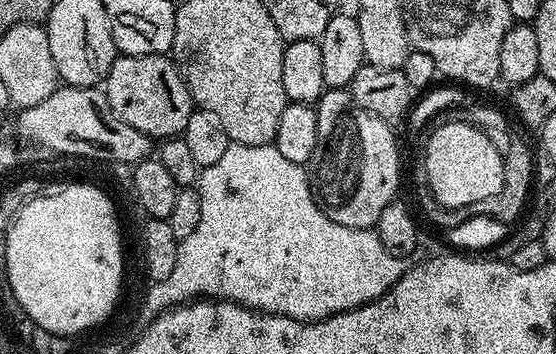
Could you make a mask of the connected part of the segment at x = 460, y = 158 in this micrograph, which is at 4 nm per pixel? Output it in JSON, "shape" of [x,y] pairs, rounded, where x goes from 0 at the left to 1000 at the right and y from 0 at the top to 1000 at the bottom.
{"shape":[[[800,345],[764,401],[764,511],[790,579],[804,588],[829,588],[836,576],[860,573],[876,554],[890,554],[905,531],[905,452],[887,407],[869,373],[856,367],[847,347]]]}

